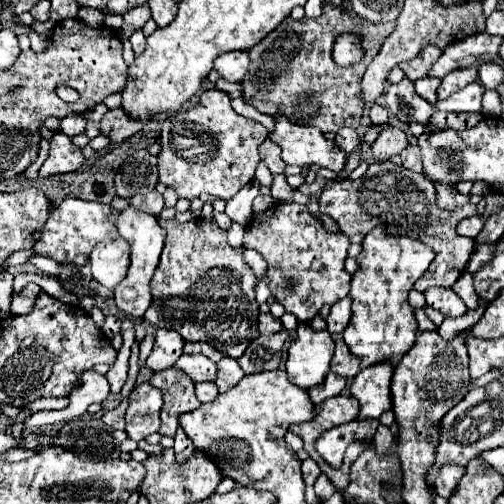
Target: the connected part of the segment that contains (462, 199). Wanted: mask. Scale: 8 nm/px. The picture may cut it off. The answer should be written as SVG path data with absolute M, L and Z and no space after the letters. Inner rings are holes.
M434 184L434 186L436 186L436 202L438 202L438 208L442 210L454 212L468 202L468 196L460 194L454 186L446 186L446 184Z

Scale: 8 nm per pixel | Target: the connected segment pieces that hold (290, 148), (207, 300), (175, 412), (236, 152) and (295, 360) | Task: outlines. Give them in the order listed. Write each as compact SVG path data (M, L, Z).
M274 116L274 130L268 138L282 148L282 160L286 164L318 164L334 172L346 164L342 150L332 140L326 140L320 130L294 124L286 116Z
M202 218L190 222L176 222L176 220L160 220L162 228L166 230L164 250L160 256L158 270L152 278L152 304L144 314L144 320L154 328L176 330L186 342L250 342L258 336L258 302L256 302L256 274L244 262L242 250L232 248L226 242L226 230L218 228L214 222L206 222Z
M168 368L162 372L154 372L150 384L160 388L164 394L164 406L160 414L162 426L158 432L162 436L174 436L178 430L178 416L200 406L200 400L194 392L194 382L182 370Z
M206 90L196 106L192 106L186 112L180 112L176 116L168 116L162 122L162 132L160 132L160 144L162 152L158 156L158 170L160 170L160 182L168 188L172 188L178 198L194 200L200 194L214 194L218 198L230 200L234 194L238 194L248 182L254 180L254 170L260 162L258 156L258 146L266 140L268 130L258 124L256 120L244 118L232 108L232 98L228 92L222 90Z
M308 324L298 326L296 340L288 348L288 380L300 388L312 388L324 382L334 356L334 340L328 330L314 332Z

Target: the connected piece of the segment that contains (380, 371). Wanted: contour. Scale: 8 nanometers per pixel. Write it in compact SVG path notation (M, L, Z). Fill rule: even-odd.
M370 366L352 380L350 394L360 402L358 420L380 418L382 412L392 408L390 378L392 370L386 370L386 366Z

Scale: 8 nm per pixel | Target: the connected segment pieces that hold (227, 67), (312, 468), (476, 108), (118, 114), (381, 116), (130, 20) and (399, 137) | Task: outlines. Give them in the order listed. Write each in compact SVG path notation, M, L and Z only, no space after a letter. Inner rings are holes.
M226 52L214 62L214 70L218 70L220 76L230 82L242 82L248 68L250 68L248 52Z
M311 458L302 462L301 470L304 482L307 486L313 486L316 479L321 474L318 464Z
M472 82L466 88L452 94L448 100L440 104L436 102L436 108L448 110L448 112L480 112L482 94L484 94L484 86L480 82Z
M122 108L108 110L100 120L100 134L108 136L110 142L122 142L130 136L134 136L138 130L142 130L142 122L130 122L126 114L122 114Z
M380 104L370 106L370 120L372 120L372 124L386 124L388 116L390 114L388 114L388 110L384 106L380 106Z
M142 4L142 6L136 6L136 8L128 10L128 12L124 14L124 24L122 24L122 28L120 28L120 38L122 38L122 40L128 40L134 30L138 30L138 28L142 28L142 26L146 24L148 18L150 18L150 8L148 8L148 4Z
M390 128L382 130L376 142L372 144L372 158L376 162L386 162L392 156L400 154L408 146L408 138L400 128Z

